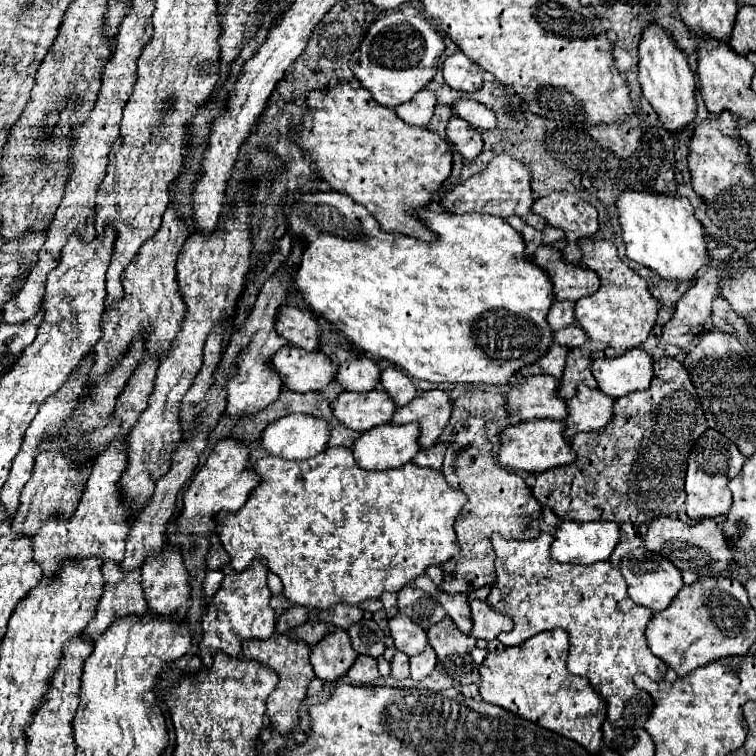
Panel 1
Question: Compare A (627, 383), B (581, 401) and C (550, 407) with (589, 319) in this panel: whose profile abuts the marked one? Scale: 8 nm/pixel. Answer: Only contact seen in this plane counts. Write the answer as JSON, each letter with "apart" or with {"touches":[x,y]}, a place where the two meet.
{"A":{"touches":[624,352]},"B":"apart","C":"apart"}

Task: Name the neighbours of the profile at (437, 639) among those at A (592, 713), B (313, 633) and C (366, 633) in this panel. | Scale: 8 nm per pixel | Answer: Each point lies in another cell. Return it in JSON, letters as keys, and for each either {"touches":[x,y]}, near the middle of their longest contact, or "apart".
{"A":{"touches":[479,675]},"B":"apart","C":"apart"}

